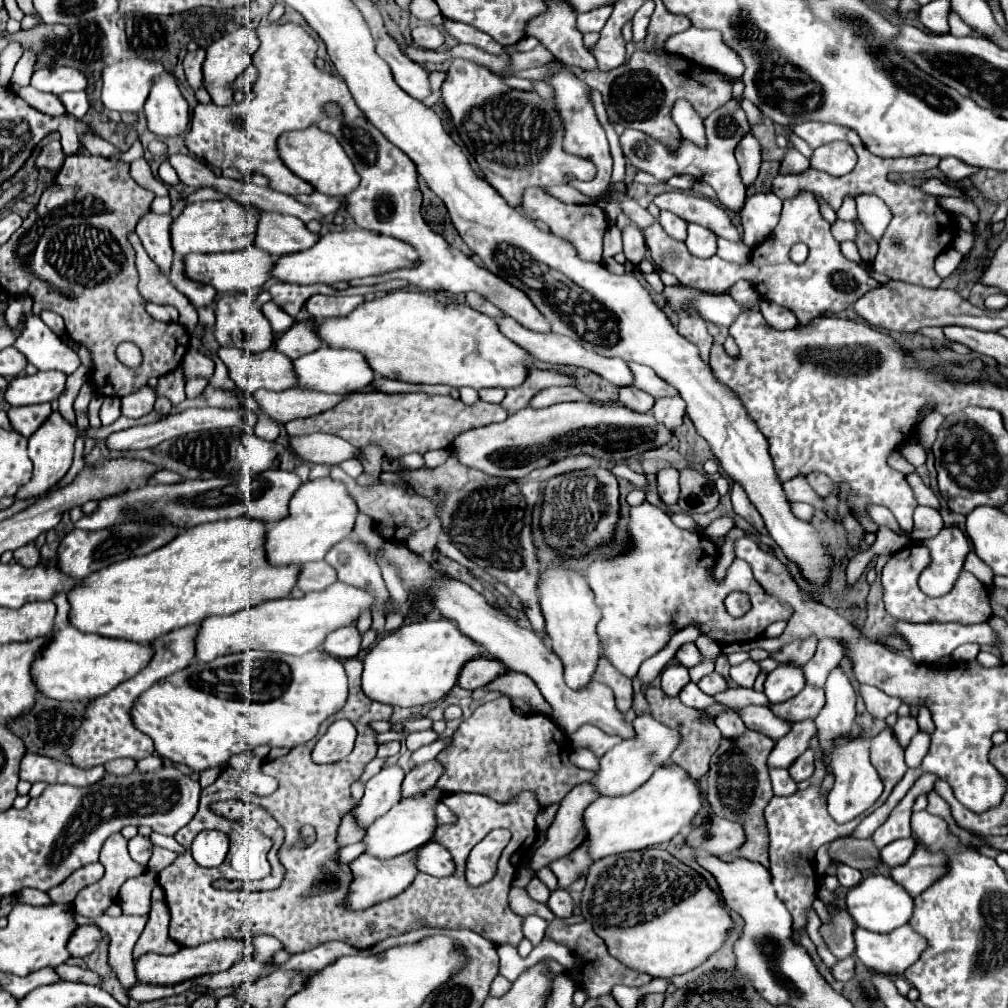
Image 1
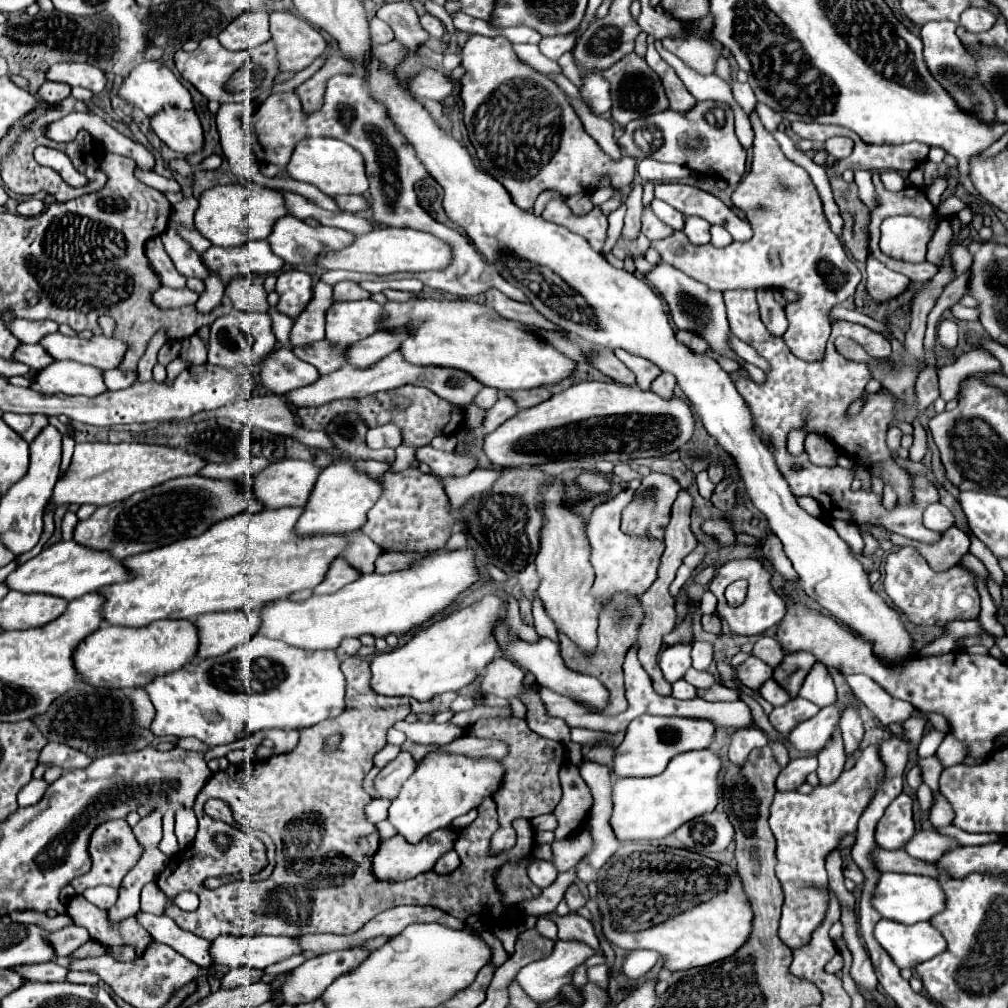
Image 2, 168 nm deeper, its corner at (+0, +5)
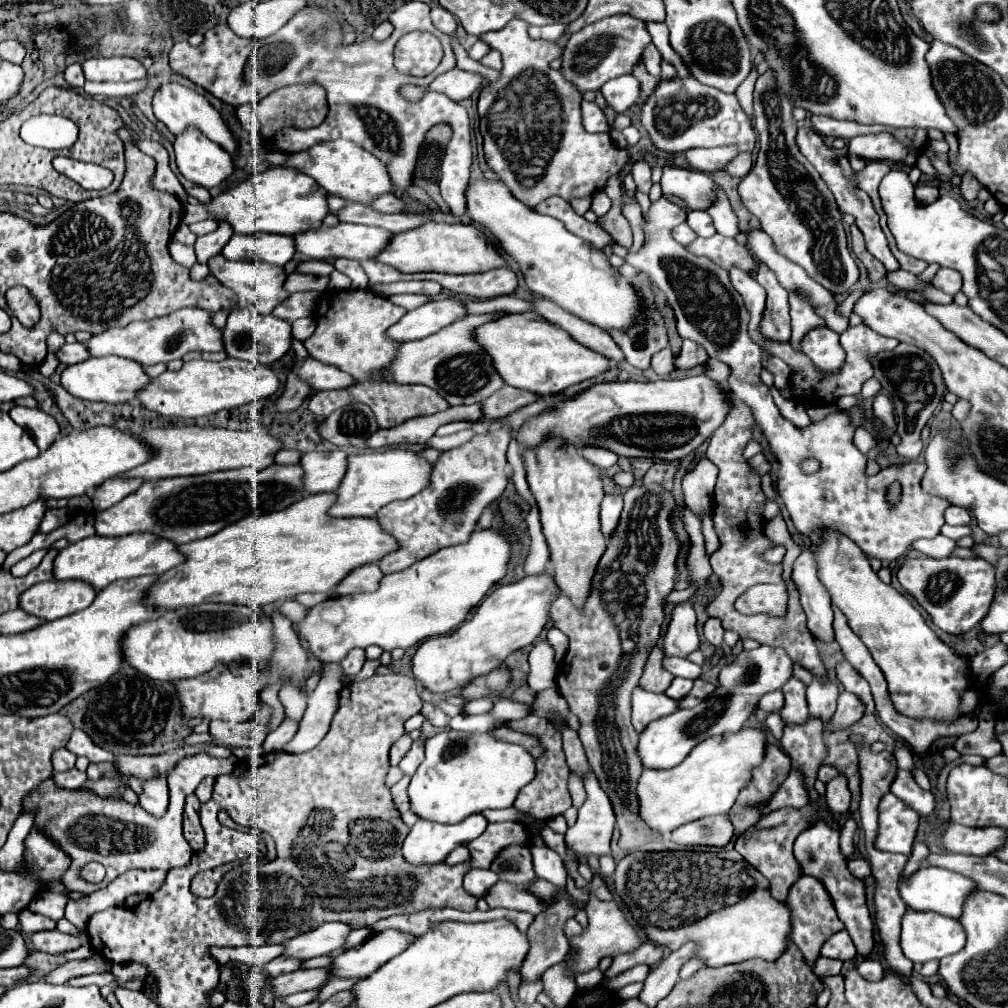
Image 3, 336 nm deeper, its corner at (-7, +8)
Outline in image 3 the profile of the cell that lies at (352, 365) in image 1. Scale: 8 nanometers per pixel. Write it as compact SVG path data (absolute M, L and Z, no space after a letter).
M456 298L428 302L428 304L412 310L412 312L408 312L386 334L388 334L388 338L392 338L396 342L420 340L420 338L426 338L426 336L440 332L442 328L450 326L456 320L462 320L464 314L468 316L468 310Z

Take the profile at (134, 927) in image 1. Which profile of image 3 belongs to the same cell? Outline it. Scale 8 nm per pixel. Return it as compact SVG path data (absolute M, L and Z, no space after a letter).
M24 909L18 913L19 924L21 929L26 934L34 934L34 932L40 932L40 930L54 930L56 928L56 922L42 916L40 913L32 912L28 909Z

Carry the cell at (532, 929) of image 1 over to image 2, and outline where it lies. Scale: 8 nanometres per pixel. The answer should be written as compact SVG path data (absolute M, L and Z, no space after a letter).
M539 917L535 929L537 929L543 937L549 937L549 939L557 941L557 925L555 925L549 917Z

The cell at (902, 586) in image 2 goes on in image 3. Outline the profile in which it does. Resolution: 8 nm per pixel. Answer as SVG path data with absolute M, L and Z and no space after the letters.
M908 558L898 570L902 588L932 616L932 622L948 634L972 630L988 612L994 588L994 566L984 558Z

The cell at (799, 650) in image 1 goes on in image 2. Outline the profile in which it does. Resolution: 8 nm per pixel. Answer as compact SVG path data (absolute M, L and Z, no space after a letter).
M807 651L787 653L783 657L783 661L781 661L781 665L775 667L773 679L777 679L777 683L781 683L781 687L785 687L791 697L797 697L799 687L801 687L805 675L809 673L809 667L815 661L817 659L811 653L807 653Z

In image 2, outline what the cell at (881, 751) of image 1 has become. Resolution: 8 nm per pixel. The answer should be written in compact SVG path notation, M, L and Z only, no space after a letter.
M869 745L861 751L859 761L849 769L843 771L841 777L829 785L817 785L809 795L801 795L797 791L777 791L775 799L771 803L771 817L769 825L771 831L777 839L777 867L775 873L781 881L783 893L785 893L785 903L783 903L783 917L779 923L779 939L789 947L789 949L801 949L811 941L813 931L823 923L825 911L829 907L829 887L827 887L827 871L825 871L825 855L831 853L837 847L837 839L845 833L855 833L857 831L857 821L871 803L873 795L885 781L887 767L881 761L879 755L879 745Z

